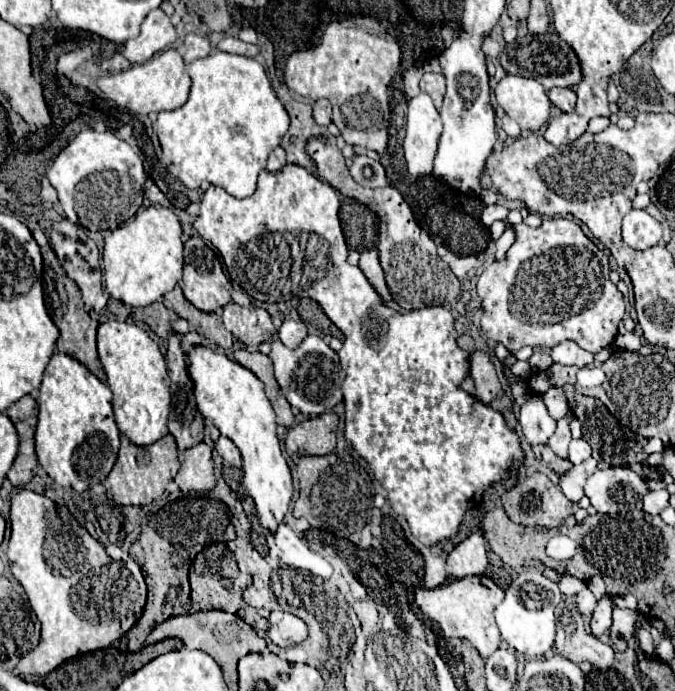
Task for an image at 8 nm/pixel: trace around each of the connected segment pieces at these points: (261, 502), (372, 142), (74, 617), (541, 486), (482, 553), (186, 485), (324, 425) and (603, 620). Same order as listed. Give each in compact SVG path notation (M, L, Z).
M195 347L195 351L189 353L189 375L195 383L197 409L241 451L243 485L257 505L259 523L269 533L275 533L277 527L285 523L295 489L287 461L281 455L275 433L275 413L263 393L263 383L249 369L227 359L225 353L215 353L211 347Z
M348 15L327 25L321 45L289 55L285 81L303 97L313 101L323 97L329 99L333 105L333 123L349 145L359 145L383 155L389 139L389 87L399 63L399 44L379 21L362 15Z
M21 489L21 491L17 491L17 493L11 497L11 517L9 517L9 519L11 519L11 539L9 539L7 557L9 557L9 561L11 561L11 573L13 573L13 577L23 585L23 589L25 589L25 593L27 593L27 599L29 599L29 605L31 605L31 609L35 611L37 619L41 621L41 641L39 641L39 645L37 645L31 653L27 653L27 655L19 661L19 665L17 665L19 673L23 673L23 675L47 675L47 673L53 671L57 665L61 665L63 661L67 661L67 659L71 659L71 657L75 657L75 655L109 648L115 640L120 639L135 625L135 621L141 617L143 607L145 607L147 587L145 587L145 579L143 579L141 567L139 567L133 559L129 559L127 563L123 563L123 561L113 561L113 559L105 553L105 549L87 533L87 529L85 529L83 525L79 525L79 521L77 521L65 507L55 507L53 501L47 501L47 497L43 497L43 495L35 493L35 491L29 491L29 489Z
M533 473L531 477L523 479L519 485L503 493L501 497L505 513L511 517L511 521L521 525L539 525L539 527L559 527L565 523L565 519L573 513L573 503L563 495L563 491L541 473Z
M473 531L447 557L447 573L451 577L483 575L487 569L487 545L481 531Z
M199 443L179 457L181 469L175 475L175 483L183 493L205 493L215 487L215 475L213 475L214 462L211 459L211 447L205 443Z
M323 413L289 429L285 449L289 455L329 455L335 449L337 415Z
M605 597L599 601L593 617L591 617L591 635L601 637L611 627L611 601Z

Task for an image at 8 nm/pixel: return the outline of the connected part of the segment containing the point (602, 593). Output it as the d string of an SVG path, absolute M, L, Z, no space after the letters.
M599 575L591 577L591 579L587 581L587 587L591 589L592 593L598 600L600 600L601 597L605 597L607 595L606 585L603 583L603 579L601 579Z

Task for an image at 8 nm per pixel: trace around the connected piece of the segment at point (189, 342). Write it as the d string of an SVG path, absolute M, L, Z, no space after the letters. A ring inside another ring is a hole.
M187 333L184 334L181 341L181 348L185 353L189 352L191 346L204 345L207 340L204 340L198 333Z

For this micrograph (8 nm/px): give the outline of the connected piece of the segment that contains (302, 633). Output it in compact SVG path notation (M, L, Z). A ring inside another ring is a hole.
M271 613L269 625L267 633L279 647L291 647L307 639L307 625L291 613Z

